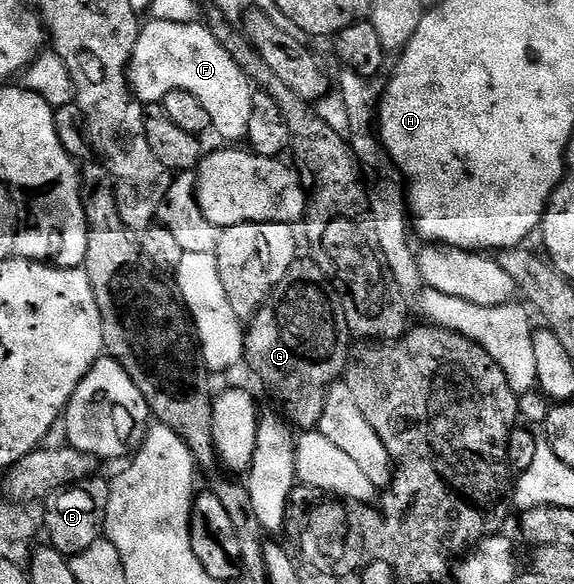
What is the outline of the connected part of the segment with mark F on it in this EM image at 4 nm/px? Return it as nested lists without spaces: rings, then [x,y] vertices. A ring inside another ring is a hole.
[[[150,20],[147,23],[147,26],[145,23],[139,29],[136,48],[133,56],[130,57],[128,67],[130,85],[134,93],[137,94],[138,101],[143,104],[149,104],[149,102],[158,104],[161,103],[163,94],[173,90],[183,90],[196,96],[196,100],[200,100],[204,112],[208,112],[210,117],[213,133],[218,133],[222,138],[245,139],[248,116],[254,107],[252,83],[246,73],[234,63],[233,56],[215,40],[213,29],[207,28],[205,30],[204,27],[198,26],[197,21],[155,22]]]

